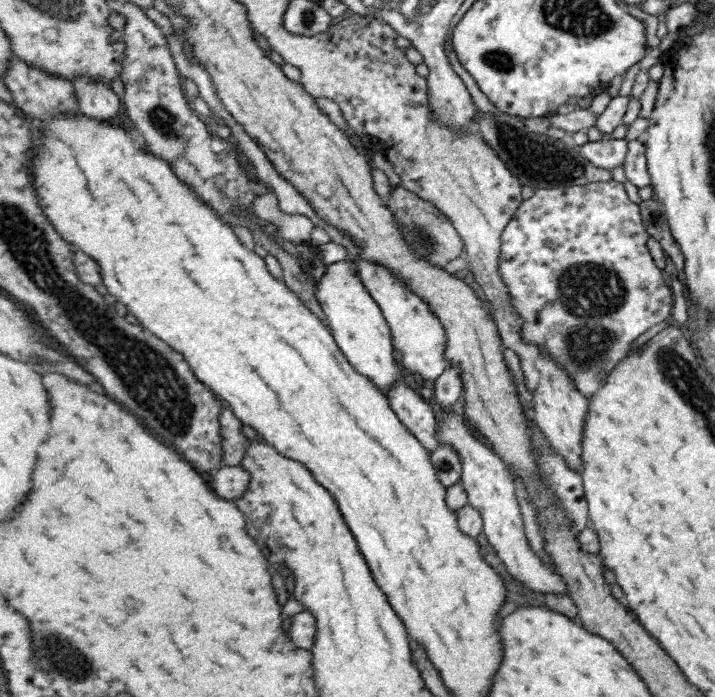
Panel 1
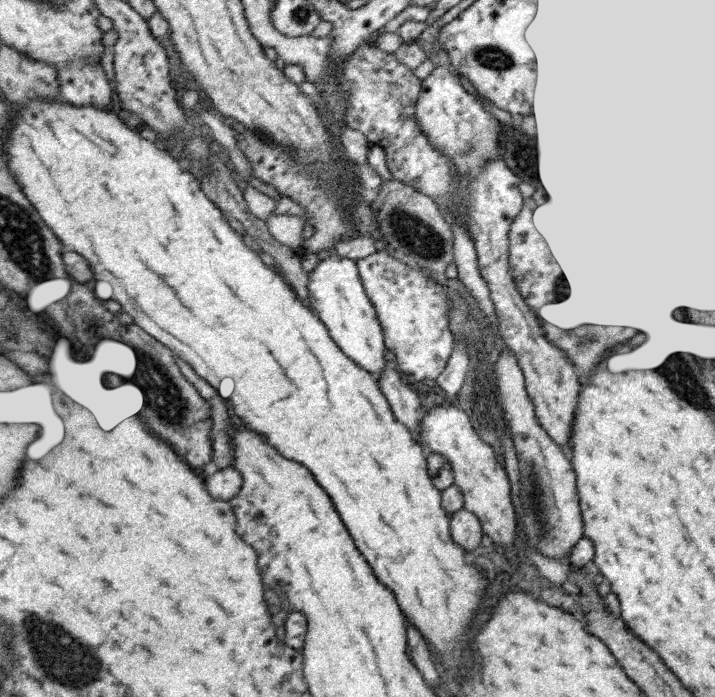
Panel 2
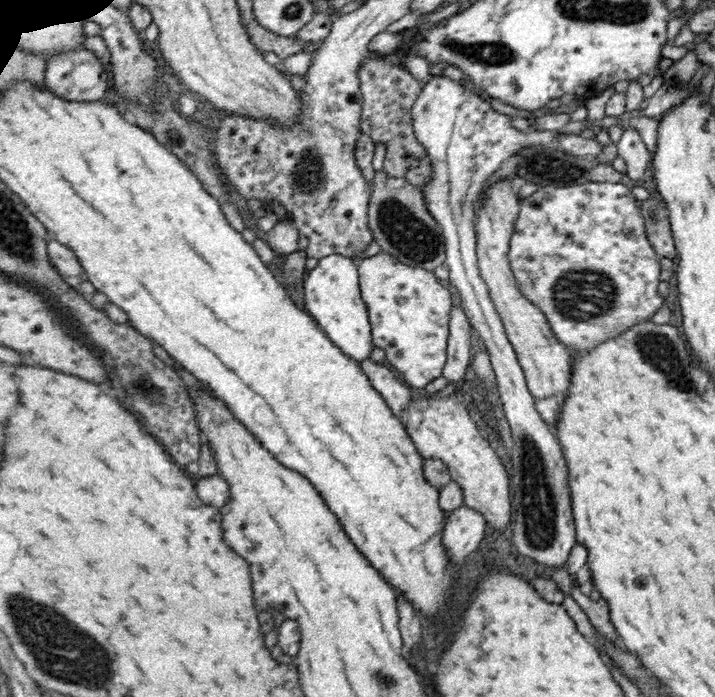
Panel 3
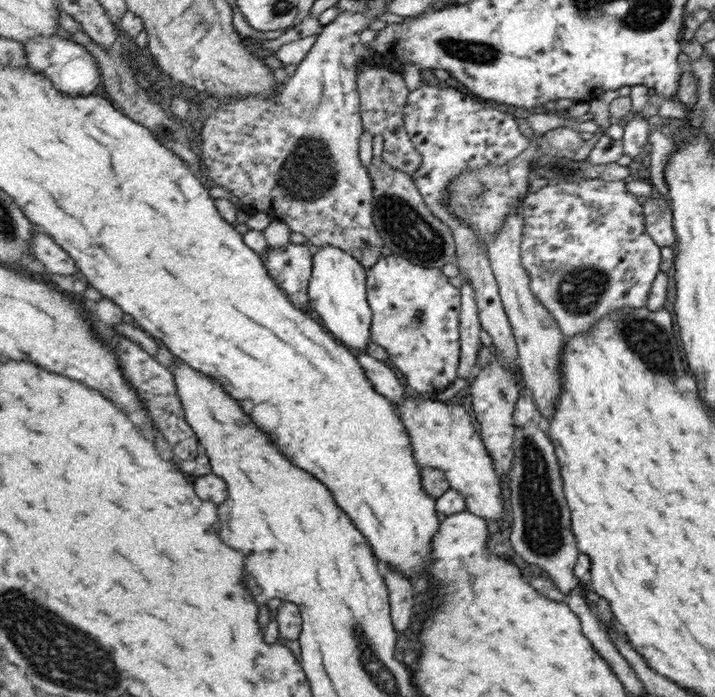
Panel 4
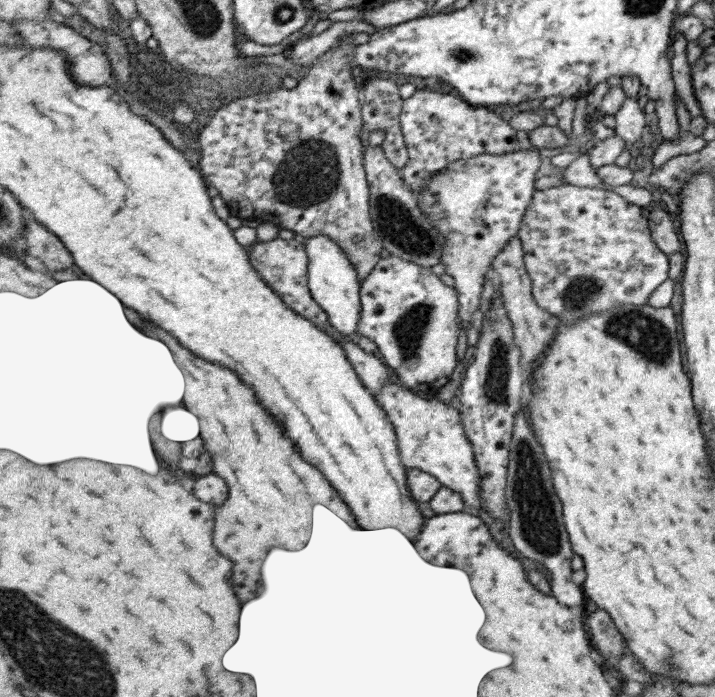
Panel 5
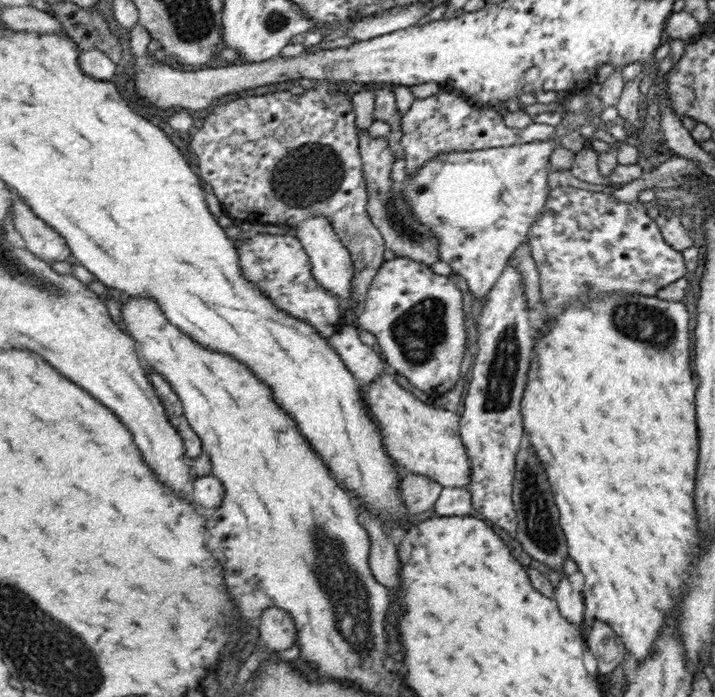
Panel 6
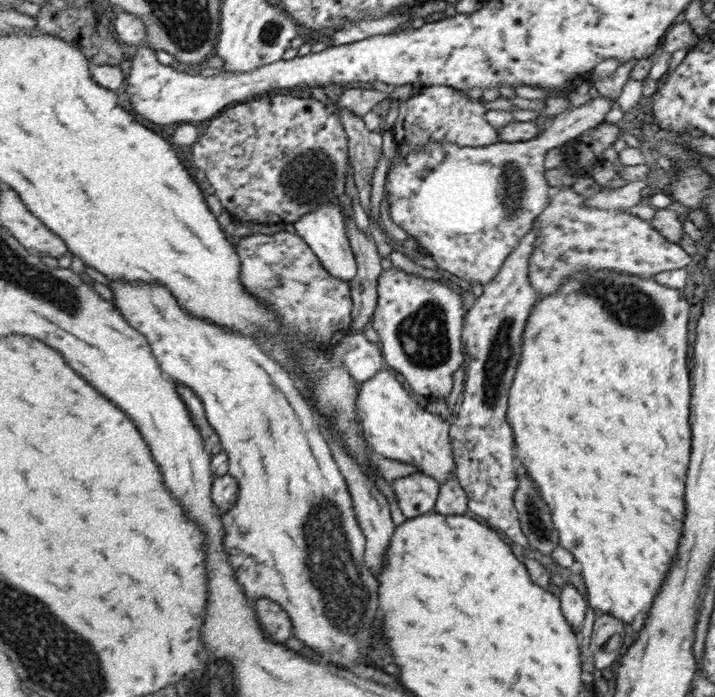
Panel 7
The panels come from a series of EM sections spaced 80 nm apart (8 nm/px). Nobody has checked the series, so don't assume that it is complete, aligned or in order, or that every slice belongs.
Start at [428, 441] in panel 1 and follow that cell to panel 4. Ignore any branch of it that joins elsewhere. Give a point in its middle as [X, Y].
[386, 381]

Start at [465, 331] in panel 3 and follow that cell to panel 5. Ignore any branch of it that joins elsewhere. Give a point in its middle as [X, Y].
[480, 203]

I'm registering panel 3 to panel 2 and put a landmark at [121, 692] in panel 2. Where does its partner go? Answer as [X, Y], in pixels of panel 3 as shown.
[123, 688]

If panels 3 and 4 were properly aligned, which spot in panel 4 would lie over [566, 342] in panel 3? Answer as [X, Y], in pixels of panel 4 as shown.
[568, 343]

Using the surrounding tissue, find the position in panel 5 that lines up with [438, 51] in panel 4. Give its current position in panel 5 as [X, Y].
[436, 55]

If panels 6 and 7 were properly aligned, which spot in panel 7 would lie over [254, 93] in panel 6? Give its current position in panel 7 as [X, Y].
[257, 97]

